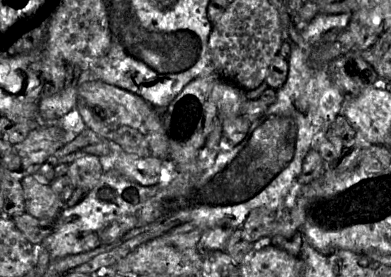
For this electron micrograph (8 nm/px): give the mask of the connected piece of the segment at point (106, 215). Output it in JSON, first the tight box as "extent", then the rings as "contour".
{"extent":[41,43,345,260],"contour":[[[290,43],[290,47],[291,54],[288,59],[289,63],[288,75],[285,83],[276,90],[275,102],[268,106],[267,110],[262,116],[260,116],[258,119],[250,123],[246,136],[238,145],[234,147],[226,147],[226,146],[223,147],[216,156],[213,165],[210,168],[206,169],[203,173],[201,173],[200,176],[182,175],[177,172],[176,168],[175,171],[171,174],[170,172],[167,172],[165,165],[163,163],[162,174],[160,176],[159,182],[154,186],[152,185],[142,186],[126,178],[125,176],[119,174],[116,171],[104,172],[100,180],[97,182],[97,184],[86,194],[86,196],[77,205],[71,208],[67,208],[64,206],[62,207],[61,211],[57,216],[53,232],[41,242],[42,246],[44,246],[49,252],[51,260],[62,259],[69,255],[77,255],[88,251],[92,251],[97,246],[103,245],[103,243],[101,243],[100,241],[97,232],[101,231],[104,227],[106,227],[112,222],[117,222],[122,227],[123,234],[134,228],[142,227],[154,221],[175,221],[180,224],[192,223],[201,228],[203,231],[205,231],[216,227],[229,227],[232,229],[241,228],[248,214],[253,209],[256,208],[262,207],[276,212],[279,209],[279,207],[283,204],[284,199],[288,196],[292,188],[298,182],[298,178],[302,170],[303,160],[306,154],[310,149],[315,147],[316,140],[327,133],[330,125],[333,123],[337,115],[341,114],[342,105],[345,101],[345,98],[342,95],[342,93],[331,82],[328,74],[328,67],[316,67],[312,65],[310,63],[309,57],[302,48],[292,43]]]}

